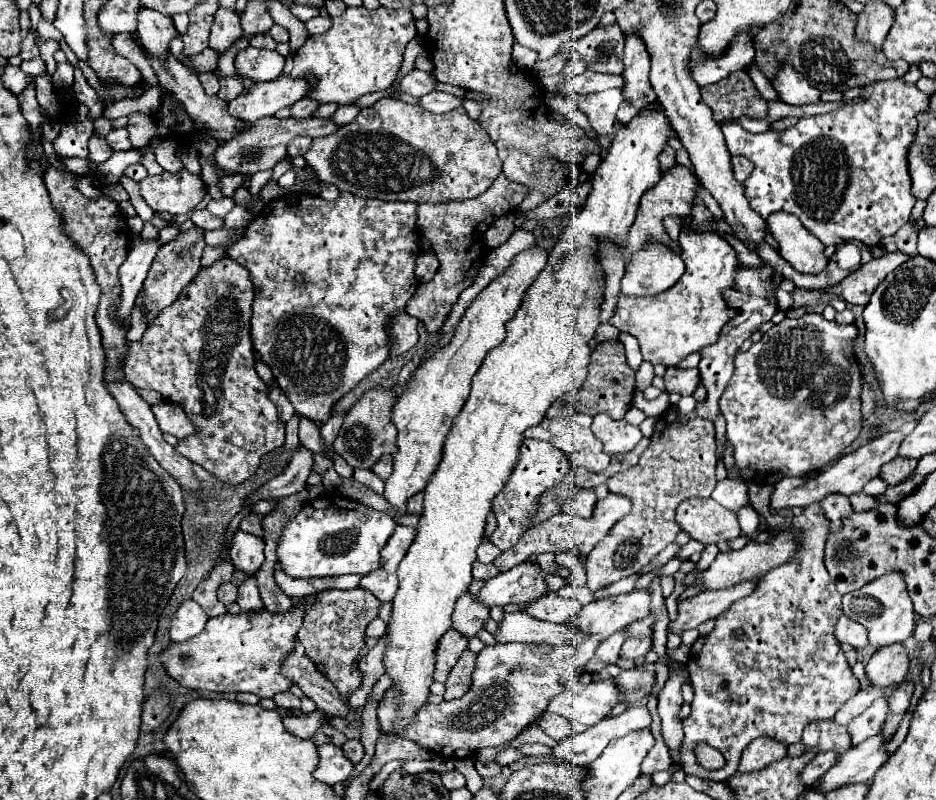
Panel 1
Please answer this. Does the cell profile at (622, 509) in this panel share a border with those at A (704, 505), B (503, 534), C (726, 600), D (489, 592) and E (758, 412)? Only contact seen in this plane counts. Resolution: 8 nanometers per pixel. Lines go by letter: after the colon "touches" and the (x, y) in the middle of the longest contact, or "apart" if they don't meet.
A: apart
B: touches (517, 541)
C: apart
D: touches (517, 564)
E: apart

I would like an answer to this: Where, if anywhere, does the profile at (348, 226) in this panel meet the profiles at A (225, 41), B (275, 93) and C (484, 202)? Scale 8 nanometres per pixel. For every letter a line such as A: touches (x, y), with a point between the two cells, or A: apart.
A: apart
B: apart
C: touches (417, 219)

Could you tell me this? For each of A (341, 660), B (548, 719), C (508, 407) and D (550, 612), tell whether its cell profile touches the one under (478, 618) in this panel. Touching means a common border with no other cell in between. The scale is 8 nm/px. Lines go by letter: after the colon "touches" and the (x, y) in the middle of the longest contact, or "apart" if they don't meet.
A: apart
B: apart
C: touches (454, 608)
D: apart

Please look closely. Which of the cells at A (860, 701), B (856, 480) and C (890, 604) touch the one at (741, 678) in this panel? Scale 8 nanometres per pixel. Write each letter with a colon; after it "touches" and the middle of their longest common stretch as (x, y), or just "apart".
A: touches (846, 702)
B: touches (809, 505)
C: touches (841, 605)

